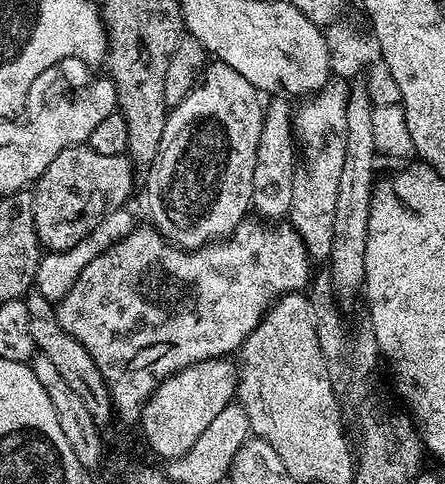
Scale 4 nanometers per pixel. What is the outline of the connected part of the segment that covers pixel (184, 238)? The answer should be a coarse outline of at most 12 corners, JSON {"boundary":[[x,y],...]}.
{"boundary":[[206,64],[147,166],[170,245],[228,237],[253,204],[262,94]]}

